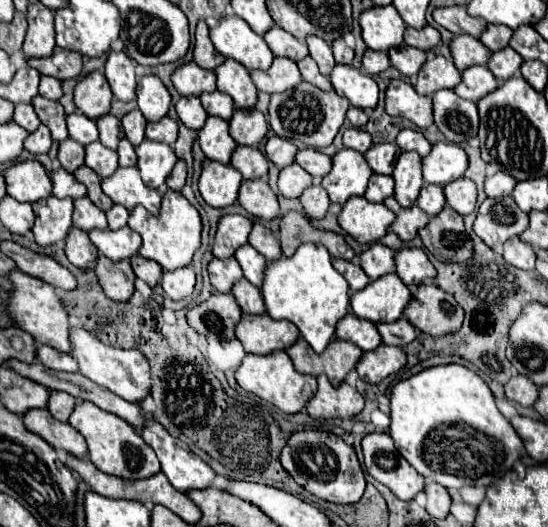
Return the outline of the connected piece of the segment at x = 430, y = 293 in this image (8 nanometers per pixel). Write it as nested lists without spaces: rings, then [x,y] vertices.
[[[420,284],[412,292],[412,302],[404,308],[404,316],[430,336],[456,332],[462,326],[464,310],[448,292],[434,284]]]

